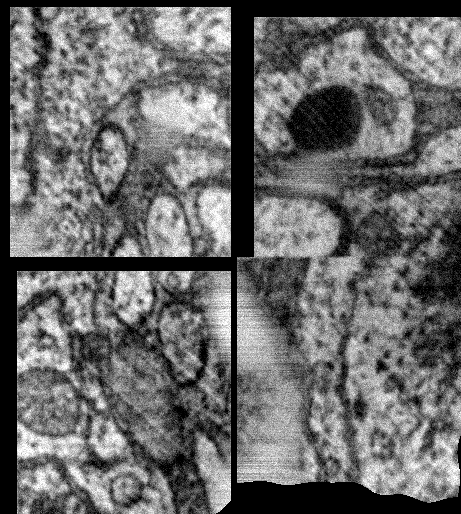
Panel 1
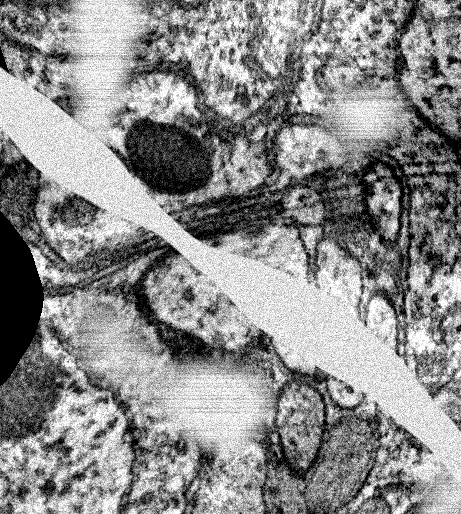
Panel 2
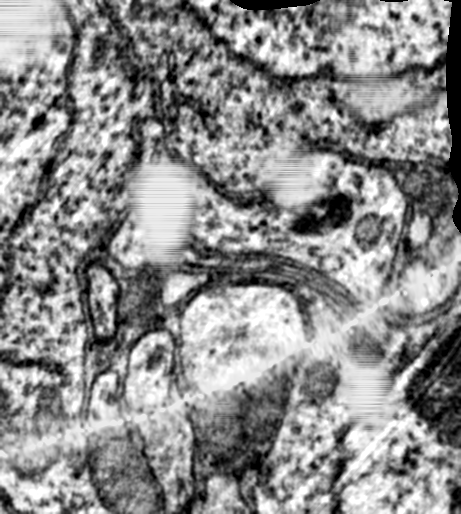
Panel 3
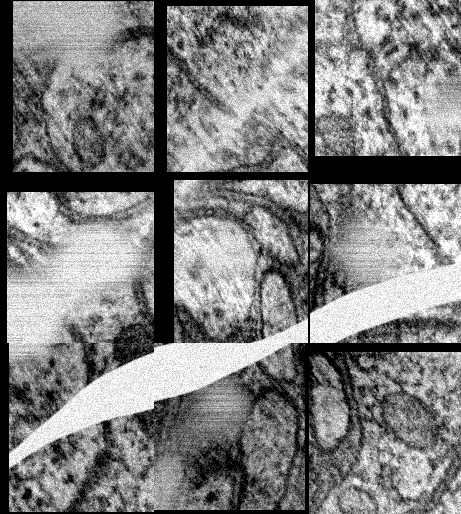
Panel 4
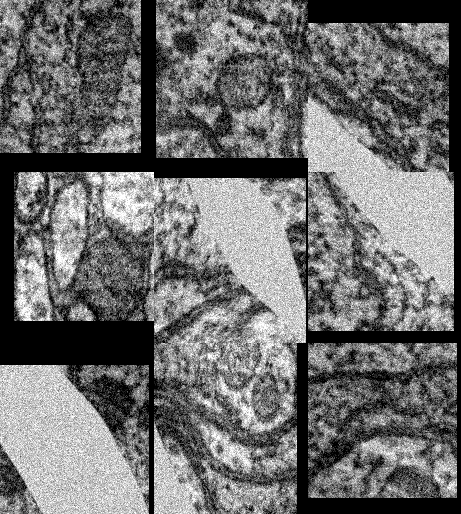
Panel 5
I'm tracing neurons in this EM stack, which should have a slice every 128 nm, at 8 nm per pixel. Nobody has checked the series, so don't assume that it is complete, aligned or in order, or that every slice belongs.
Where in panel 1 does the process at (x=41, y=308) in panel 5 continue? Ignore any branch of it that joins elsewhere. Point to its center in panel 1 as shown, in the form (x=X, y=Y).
(x=133, y=301)

